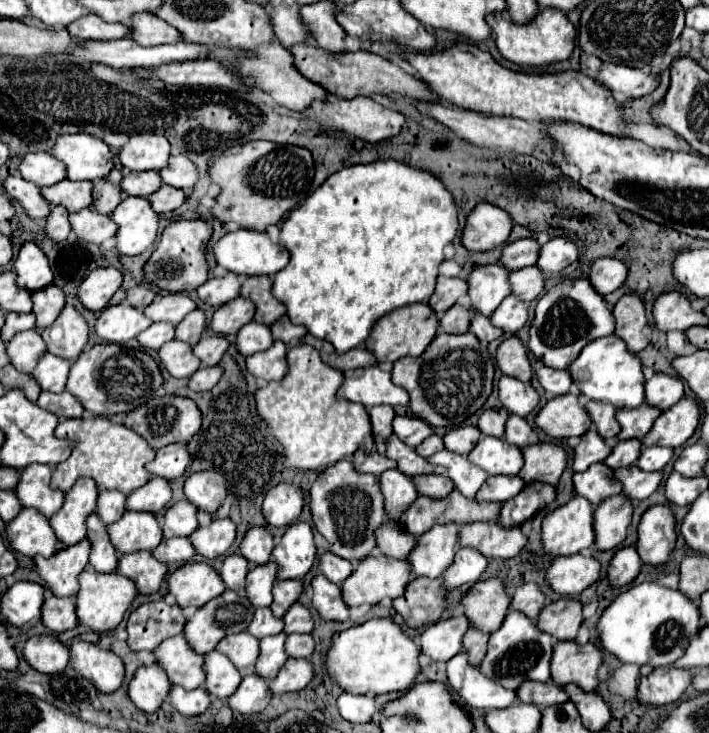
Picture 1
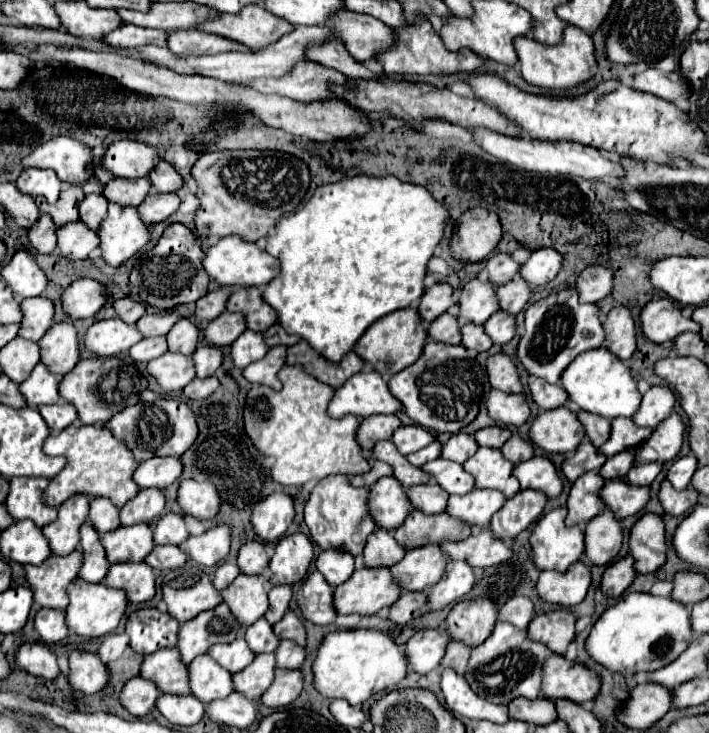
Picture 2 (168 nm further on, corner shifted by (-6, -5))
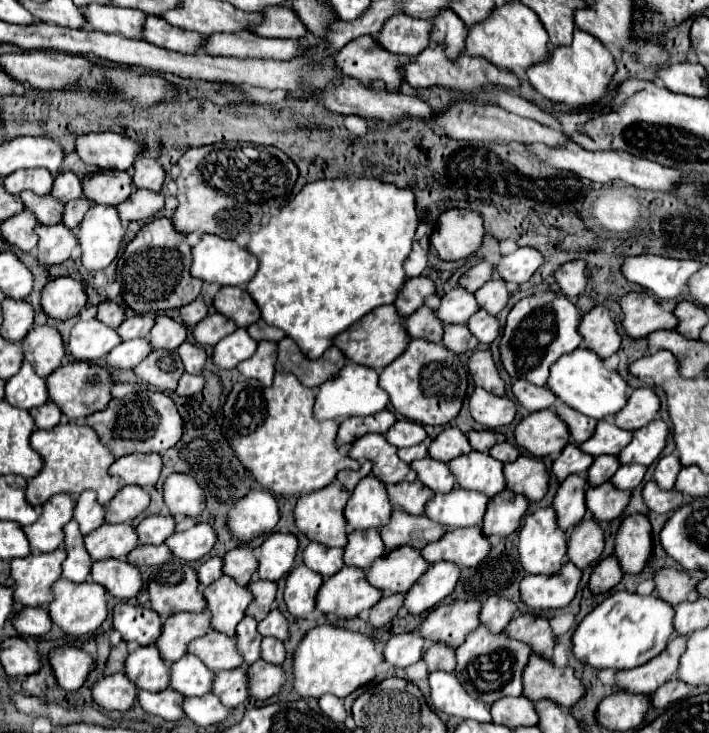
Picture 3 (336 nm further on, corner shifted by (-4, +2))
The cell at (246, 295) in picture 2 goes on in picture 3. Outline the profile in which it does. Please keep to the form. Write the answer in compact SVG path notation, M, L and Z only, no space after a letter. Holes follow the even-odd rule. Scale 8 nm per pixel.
M223 286L217 292L213 306L217 308L217 312L231 318L237 326L247 328L249 324L255 324L261 318L259 306L255 304L255 300L251 300L247 290L241 286Z

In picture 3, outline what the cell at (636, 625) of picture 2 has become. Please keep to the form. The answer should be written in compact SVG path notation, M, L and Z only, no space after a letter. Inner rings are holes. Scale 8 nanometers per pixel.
M615 592L589 612L573 634L573 654L593 668L629 670L659 656L675 632L675 610L657 596L639 596L637 592Z

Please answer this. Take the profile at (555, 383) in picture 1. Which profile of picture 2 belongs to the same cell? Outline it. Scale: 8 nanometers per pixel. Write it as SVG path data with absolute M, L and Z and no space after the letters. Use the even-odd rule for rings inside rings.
M537 377L529 379L529 389L531 389L533 401L545 411L557 409L567 401L565 389L561 385L551 385L551 383L547 383L543 379L537 379Z

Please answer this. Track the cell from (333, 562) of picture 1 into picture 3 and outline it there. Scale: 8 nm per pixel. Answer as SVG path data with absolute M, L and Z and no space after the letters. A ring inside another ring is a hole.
M311 542L303 552L303 562L323 578L329 578L345 566L343 548L329 548L325 544Z

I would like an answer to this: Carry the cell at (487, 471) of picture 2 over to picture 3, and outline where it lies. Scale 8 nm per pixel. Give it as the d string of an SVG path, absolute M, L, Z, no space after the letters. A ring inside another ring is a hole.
M471 450L469 454L451 460L449 466L461 488L485 492L489 498L507 488L507 480L503 476L503 464L491 458L487 452Z

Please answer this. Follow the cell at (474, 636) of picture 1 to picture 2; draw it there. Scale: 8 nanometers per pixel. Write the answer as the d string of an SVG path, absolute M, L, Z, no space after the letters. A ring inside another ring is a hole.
M451 641L447 645L447 651L445 651L445 657L441 659L441 665L439 669L455 669L459 675L465 673L465 667L467 667L467 661L469 661L469 655L471 655L471 647L467 647L465 643L461 641Z

